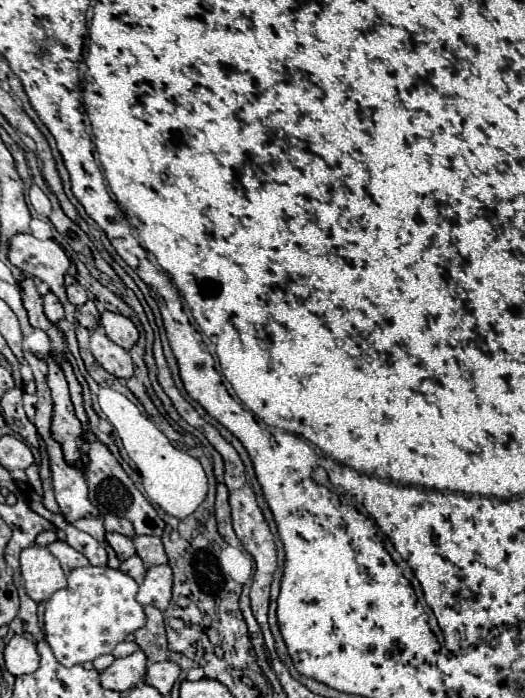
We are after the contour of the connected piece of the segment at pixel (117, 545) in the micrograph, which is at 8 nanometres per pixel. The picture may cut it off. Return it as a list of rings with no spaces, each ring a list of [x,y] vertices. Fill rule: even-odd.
[[[106,533],[106,541],[112,545],[112,549],[116,551],[116,555],[118,555],[120,561],[124,561],[124,559],[128,559],[128,557],[132,557],[132,555],[136,553],[132,539],[126,537],[126,535],[120,535],[120,533]]]

